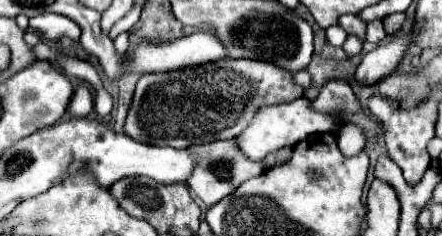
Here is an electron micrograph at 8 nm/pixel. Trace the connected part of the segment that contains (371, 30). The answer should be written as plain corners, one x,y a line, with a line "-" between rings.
375,18
375,20
371,20
369,24
367,24
367,42
371,42
371,44
377,44
381,38
385,38
385,30
383,30
383,24
381,24
381,20
379,18

